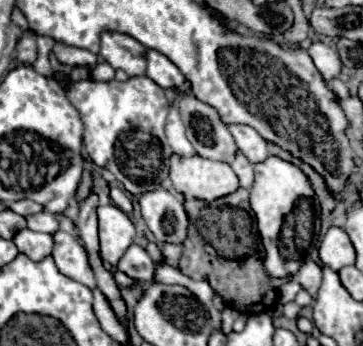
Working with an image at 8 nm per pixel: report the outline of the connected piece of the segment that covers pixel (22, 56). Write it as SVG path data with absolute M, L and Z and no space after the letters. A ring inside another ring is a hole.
M25 32L25 36L17 44L17 60L23 64L33 64L37 60L37 44L35 44L35 34Z

